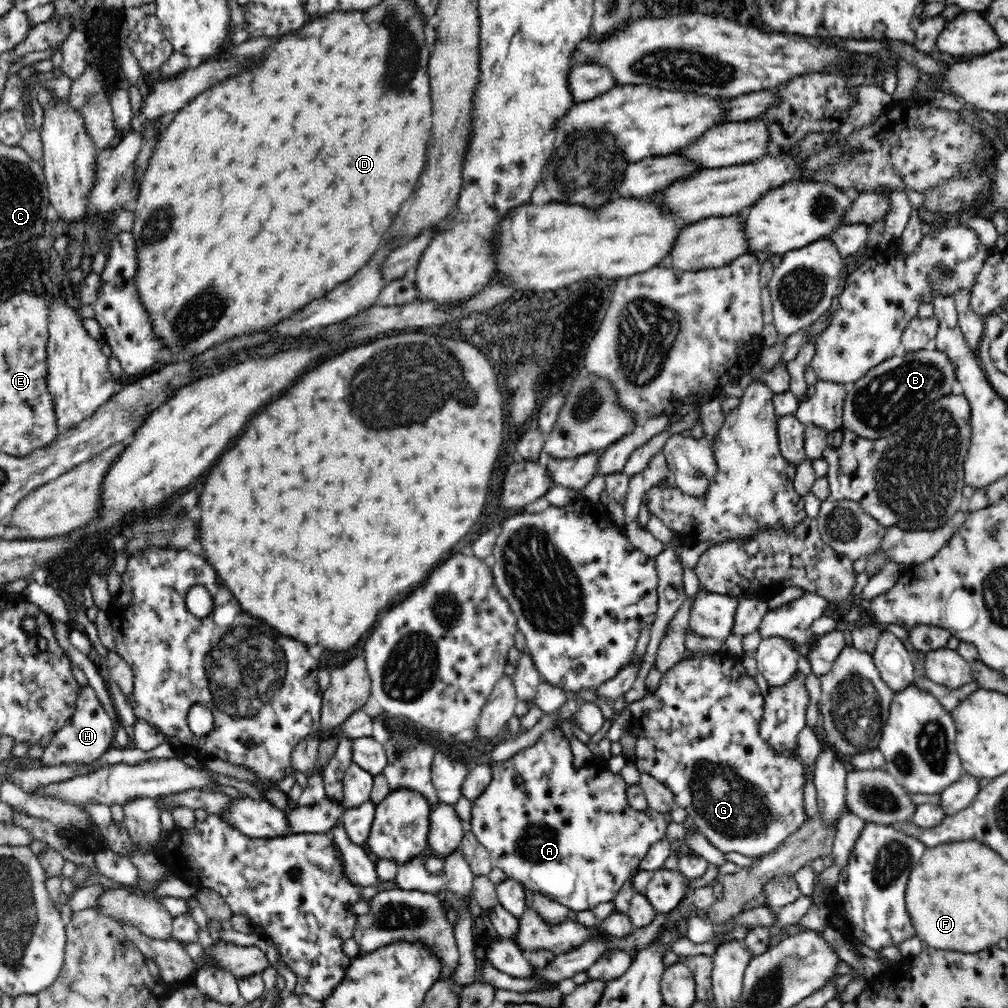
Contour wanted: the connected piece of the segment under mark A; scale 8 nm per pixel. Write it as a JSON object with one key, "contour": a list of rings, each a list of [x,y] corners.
{"contour":[[[559,728],[548,729],[531,747],[522,749],[516,756],[510,760],[504,761],[502,764],[492,764],[494,771],[494,779],[490,781],[488,788],[472,801],[472,819],[471,831],[476,838],[486,847],[490,853],[492,866],[501,868],[508,877],[517,880],[521,884],[525,884],[536,895],[545,894],[548,898],[557,900],[560,904],[567,906],[570,910],[592,910],[596,908],[600,902],[611,902],[614,900],[620,887],[626,880],[632,877],[634,872],[638,872],[640,863],[648,854],[649,848],[660,838],[664,838],[666,826],[672,822],[671,813],[657,813],[648,807],[644,812],[634,810],[629,805],[624,787],[626,786],[624,779],[619,774],[612,772],[596,772],[592,768],[576,768],[574,766],[574,758],[570,751],[568,737],[564,737]]]}

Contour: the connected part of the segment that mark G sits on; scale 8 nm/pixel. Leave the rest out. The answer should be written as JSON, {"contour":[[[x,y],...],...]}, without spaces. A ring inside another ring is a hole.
{"contour":[[[718,651],[713,655],[698,655],[682,659],[675,664],[668,672],[665,672],[659,681],[655,692],[645,692],[645,695],[638,701],[629,705],[631,710],[630,726],[636,730],[637,743],[635,756],[632,761],[638,767],[641,774],[649,774],[659,783],[664,784],[675,796],[675,804],[682,806],[687,815],[692,818],[695,827],[712,844],[723,853],[738,852],[744,856],[752,856],[759,859],[774,852],[776,848],[793,835],[808,820],[804,809],[804,785],[806,782],[806,767],[801,756],[794,750],[776,752],[762,737],[758,735],[759,726],[763,719],[765,698],[755,677],[750,675],[742,665],[744,655],[731,655],[727,651]]]}

